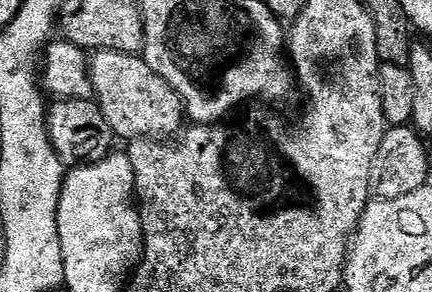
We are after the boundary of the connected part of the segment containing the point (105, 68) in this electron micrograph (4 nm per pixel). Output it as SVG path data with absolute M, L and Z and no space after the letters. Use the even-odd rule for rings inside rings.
M97 51L90 56L89 66L94 102L99 104L105 121L109 121L109 129L120 140L167 141L184 130L183 98L171 88L169 81L157 77L157 73L149 69L142 54Z

